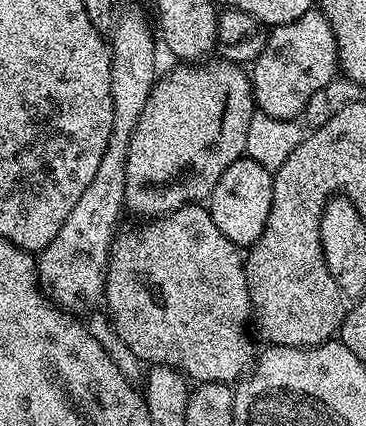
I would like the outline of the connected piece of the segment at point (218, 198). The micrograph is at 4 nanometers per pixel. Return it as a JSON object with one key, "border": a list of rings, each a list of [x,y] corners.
{"border":[[[248,156],[233,160],[233,164],[229,164],[225,172],[221,172],[221,180],[217,180],[209,199],[213,224],[217,224],[223,235],[240,248],[251,247],[262,236],[272,204],[272,171],[265,169],[257,160]]]}

